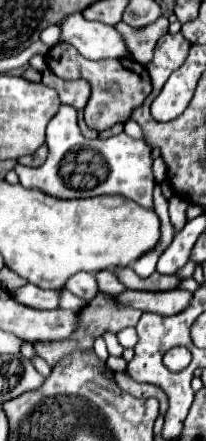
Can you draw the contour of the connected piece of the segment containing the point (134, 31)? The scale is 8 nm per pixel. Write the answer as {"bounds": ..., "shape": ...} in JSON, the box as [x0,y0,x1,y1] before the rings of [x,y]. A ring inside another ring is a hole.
{"bounds":[115,16,169,66],"shape":[[[161,16],[157,22],[153,22],[153,24],[145,26],[145,28],[131,28],[125,22],[117,24],[115,28],[125,36],[125,42],[129,44],[129,52],[133,54],[133,58],[139,64],[147,66],[151,62],[151,58],[153,58],[153,48],[157,44],[157,40],[163,34],[167,34],[169,22],[167,22],[167,18]]]}

